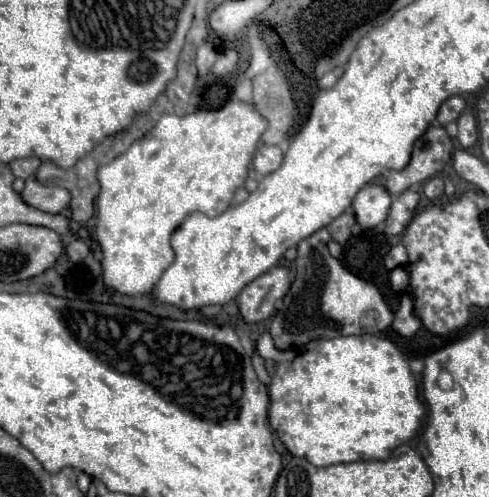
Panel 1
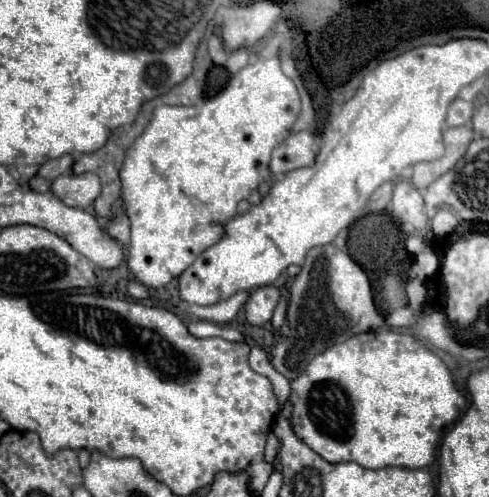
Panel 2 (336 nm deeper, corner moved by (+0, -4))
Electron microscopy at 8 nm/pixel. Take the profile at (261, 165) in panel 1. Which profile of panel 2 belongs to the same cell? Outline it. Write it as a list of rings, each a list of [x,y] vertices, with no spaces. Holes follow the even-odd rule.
[[[295,132],[289,134],[275,150],[269,162],[269,168],[275,176],[281,176],[289,170],[311,166],[315,162],[315,150],[313,150],[315,134],[311,132]]]

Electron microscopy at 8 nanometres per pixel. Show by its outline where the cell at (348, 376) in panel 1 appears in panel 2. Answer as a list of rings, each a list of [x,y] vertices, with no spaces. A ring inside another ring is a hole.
[[[381,330],[379,336],[365,332],[353,336],[345,344],[333,346],[317,354],[305,372],[291,380],[291,428],[313,452],[329,464],[357,462],[363,468],[423,468],[435,460],[435,448],[443,428],[457,420],[467,406],[467,400],[457,392],[447,366],[419,340],[407,334]]]

